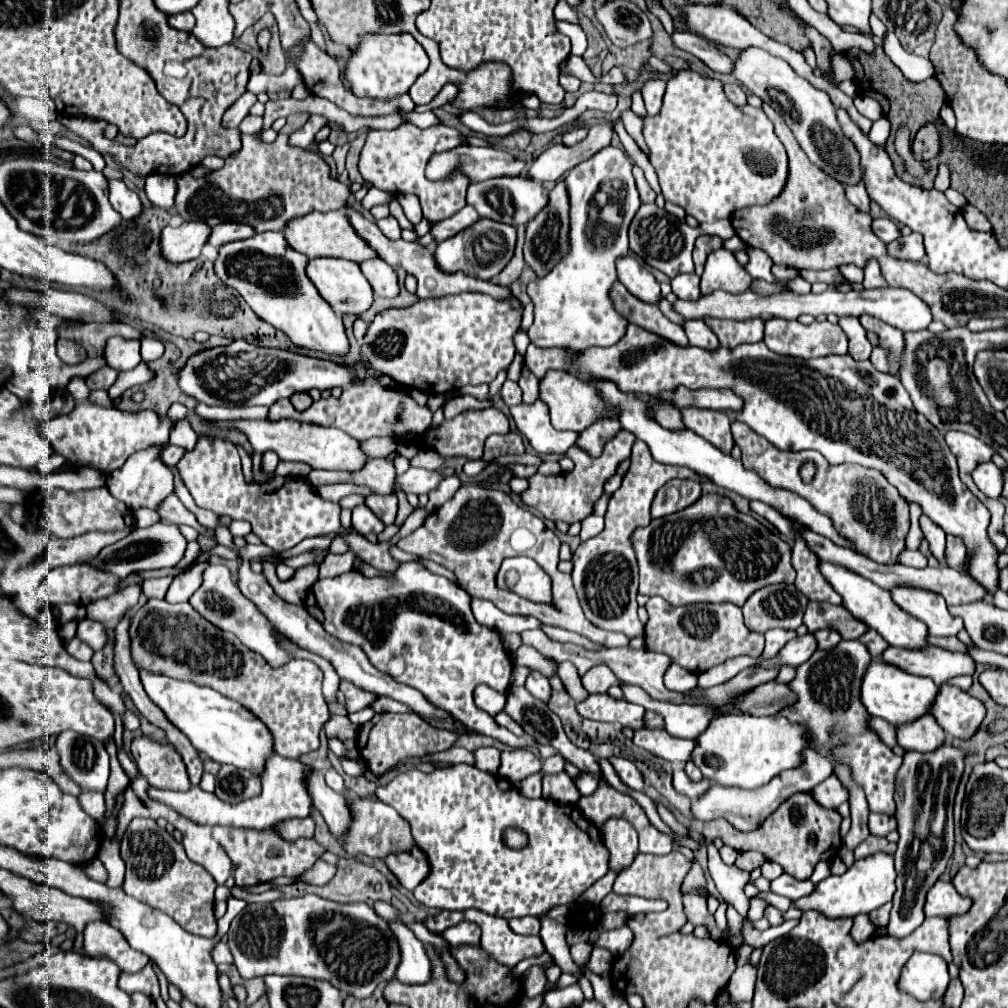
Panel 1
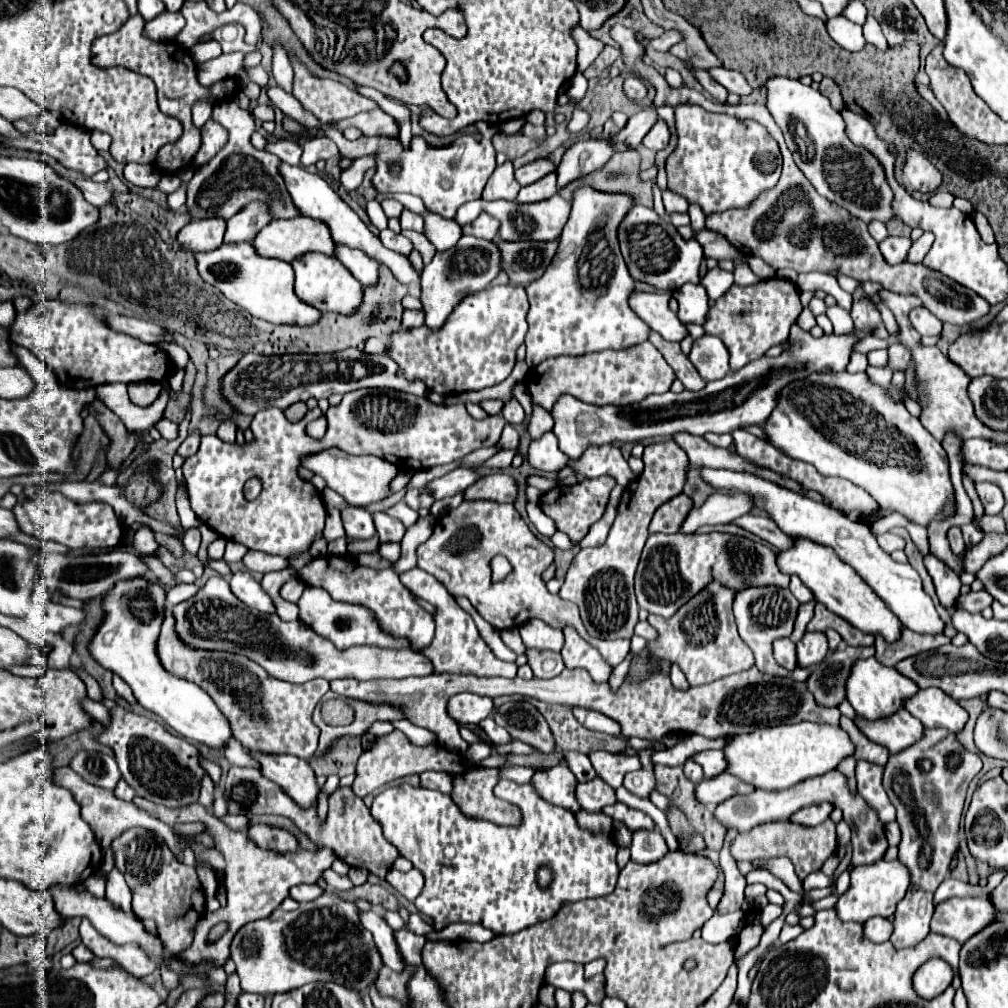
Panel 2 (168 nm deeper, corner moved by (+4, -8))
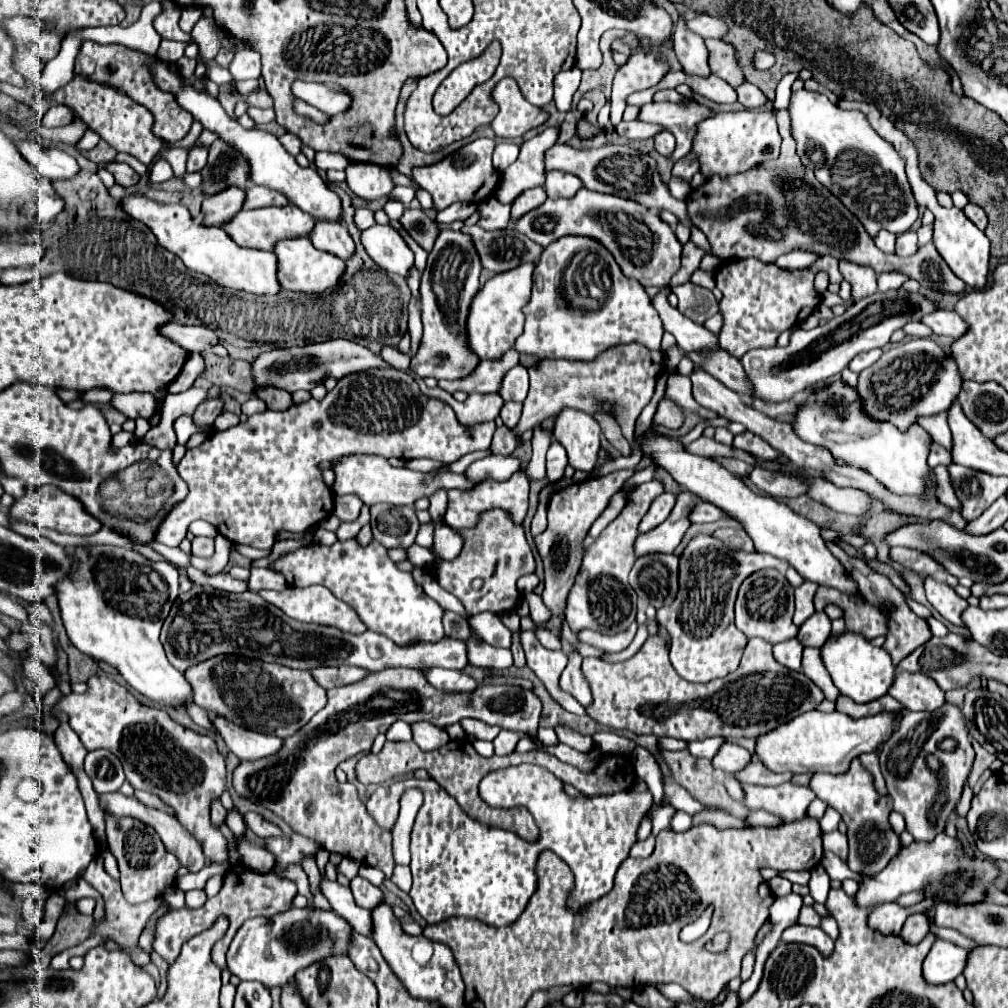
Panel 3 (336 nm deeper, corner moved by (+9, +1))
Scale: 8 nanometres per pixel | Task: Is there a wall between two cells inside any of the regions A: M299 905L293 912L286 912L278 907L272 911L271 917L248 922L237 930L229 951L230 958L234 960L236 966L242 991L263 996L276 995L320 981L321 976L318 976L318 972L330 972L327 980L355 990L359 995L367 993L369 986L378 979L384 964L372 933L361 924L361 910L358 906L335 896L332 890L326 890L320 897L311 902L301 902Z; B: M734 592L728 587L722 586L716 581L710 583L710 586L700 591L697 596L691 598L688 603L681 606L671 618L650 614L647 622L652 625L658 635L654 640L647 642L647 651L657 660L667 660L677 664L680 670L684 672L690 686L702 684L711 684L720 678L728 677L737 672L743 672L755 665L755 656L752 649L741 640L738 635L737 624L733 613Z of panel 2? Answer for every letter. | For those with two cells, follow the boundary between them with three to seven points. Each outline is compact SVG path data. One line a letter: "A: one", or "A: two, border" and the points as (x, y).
A: one
B: one

